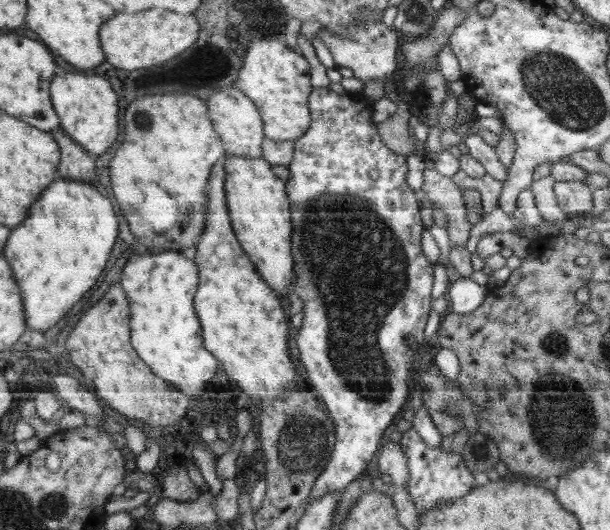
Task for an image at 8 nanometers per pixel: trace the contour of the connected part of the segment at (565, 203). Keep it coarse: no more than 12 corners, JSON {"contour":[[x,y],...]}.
{"contour":[[577,180],[555,181],[553,193],[569,215],[592,208],[592,192]]}

